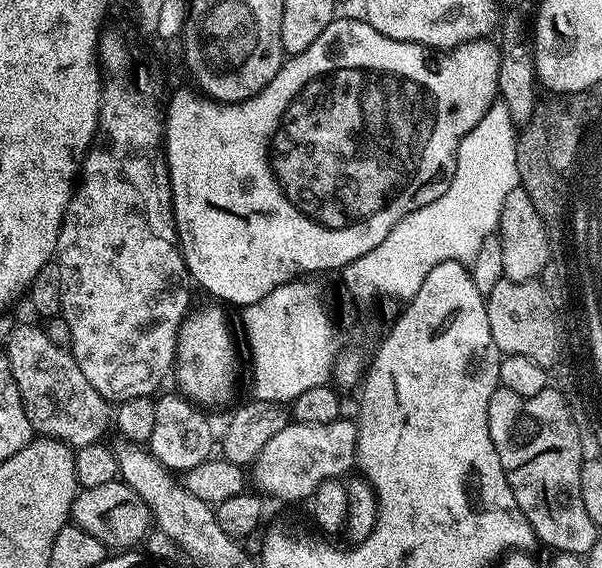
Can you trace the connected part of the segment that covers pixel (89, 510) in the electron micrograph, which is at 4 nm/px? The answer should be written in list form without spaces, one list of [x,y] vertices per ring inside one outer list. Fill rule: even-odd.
[[[122,481],[77,490],[71,518],[79,527],[86,529],[86,533],[98,537],[98,541],[102,541],[109,549],[135,548],[147,540],[154,527],[152,511],[146,501],[142,501],[142,497],[138,497],[138,493],[134,493],[134,489]]]

